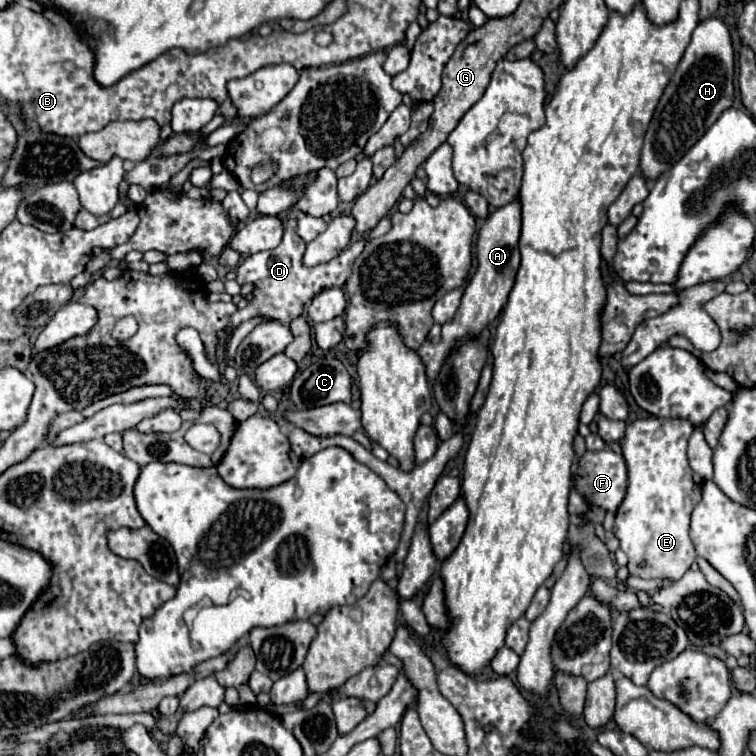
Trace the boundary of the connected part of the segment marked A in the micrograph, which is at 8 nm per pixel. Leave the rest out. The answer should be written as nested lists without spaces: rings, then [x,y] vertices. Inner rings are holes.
[[[515,198],[513,202],[493,210],[487,216],[485,224],[481,226],[479,236],[477,236],[477,270],[463,290],[461,304],[459,304],[453,320],[443,324],[443,338],[439,344],[431,344],[429,340],[425,340],[425,344],[421,344],[421,348],[415,350],[421,356],[431,380],[437,376],[437,372],[439,372],[445,356],[449,354],[449,350],[457,346],[457,338],[481,332],[503,310],[507,296],[513,288],[517,268],[519,268],[519,232],[521,232],[519,198]]]

